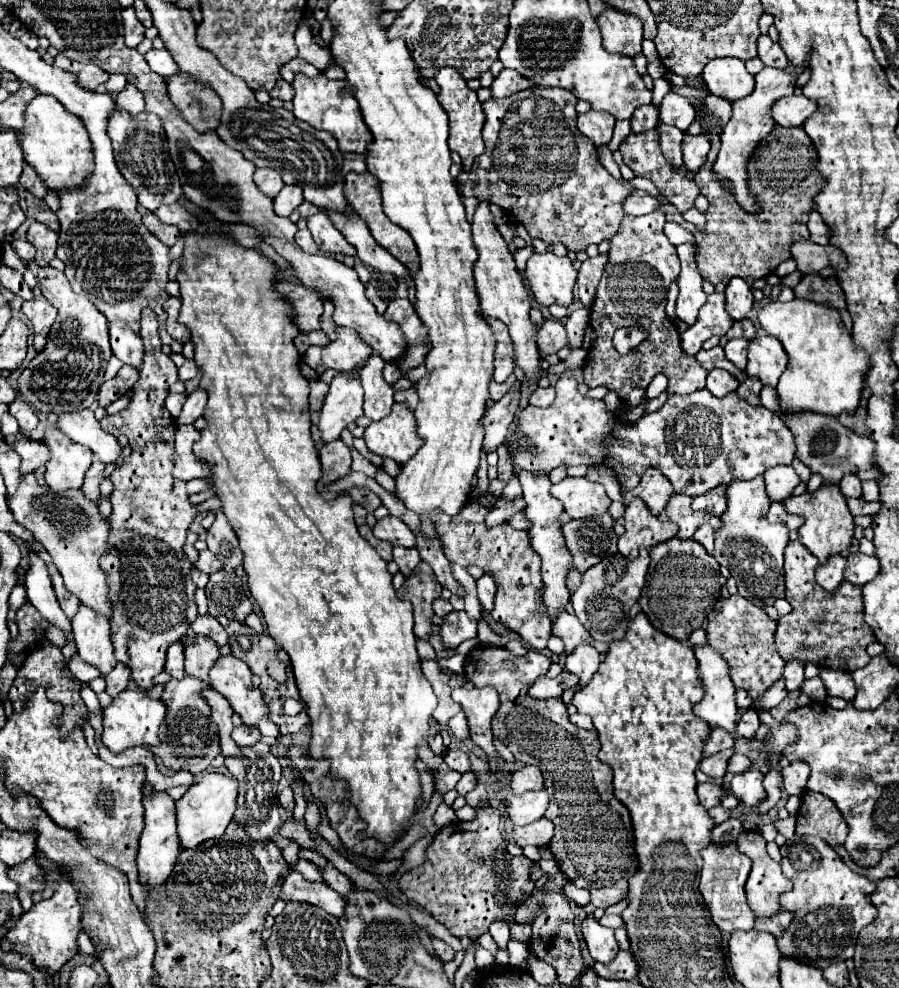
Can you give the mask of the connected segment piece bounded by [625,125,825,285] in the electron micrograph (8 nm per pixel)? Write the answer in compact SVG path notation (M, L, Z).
M775 125L771 135L761 141L761 145L755 149L753 159L749 161L749 181L753 185L753 193L757 195L763 211L757 215L745 213L733 197L729 197L729 191L725 191L715 177L713 163L717 158L720 148L720 136L711 137L711 151L705 161L705 165L695 175L695 181L701 187L701 193L709 199L707 209L707 227L705 233L699 233L696 227L683 219L683 215L671 205L661 203L657 197L649 195L647 191L639 191L631 195L625 201L625 211L629 215L645 215L653 213L655 209L661 209L667 217L667 221L675 221L684 229L695 235L699 253L697 253L697 267L705 281L717 285L717 283L729 283L733 277L741 277L747 283L753 283L755 279L771 275L779 263L789 259L789 249L795 241L809 239L807 231L807 217L813 211L813 197L823 187L823 177L819 175L817 167L817 151L803 131L803 127L785 129Z

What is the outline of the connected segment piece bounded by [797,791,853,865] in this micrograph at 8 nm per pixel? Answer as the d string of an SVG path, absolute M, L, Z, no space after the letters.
M805 791L803 803L797 811L797 835L815 835L821 837L829 847L835 849L835 853L845 861L845 865L853 863L843 847L843 841L847 837L847 823L837 809L837 805L815 791Z

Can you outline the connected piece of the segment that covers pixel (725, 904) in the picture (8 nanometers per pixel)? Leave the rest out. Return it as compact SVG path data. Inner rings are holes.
M729 819L721 825L715 825L713 829L713 843L701 853L703 855L703 869L701 869L701 883L699 891L711 911L713 921L717 927L725 933L733 931L749 931L753 929L755 917L745 901L745 881L751 871L751 859L739 853L737 849L737 837L743 831L743 823L739 819Z

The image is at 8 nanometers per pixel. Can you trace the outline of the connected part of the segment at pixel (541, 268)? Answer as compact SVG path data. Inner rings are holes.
M533 253L527 261L525 279L531 285L531 291L539 305L563 305L569 307L573 303L573 287L575 287L577 271L569 257L557 257L555 253Z

